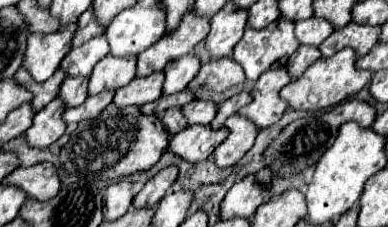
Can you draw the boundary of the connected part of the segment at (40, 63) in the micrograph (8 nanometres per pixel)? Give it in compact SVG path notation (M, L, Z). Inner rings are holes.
M76 22L68 26L68 30L56 30L52 34L30 34L28 48L24 56L24 66L30 70L36 82L48 80L62 58L72 48L72 38L76 34Z

